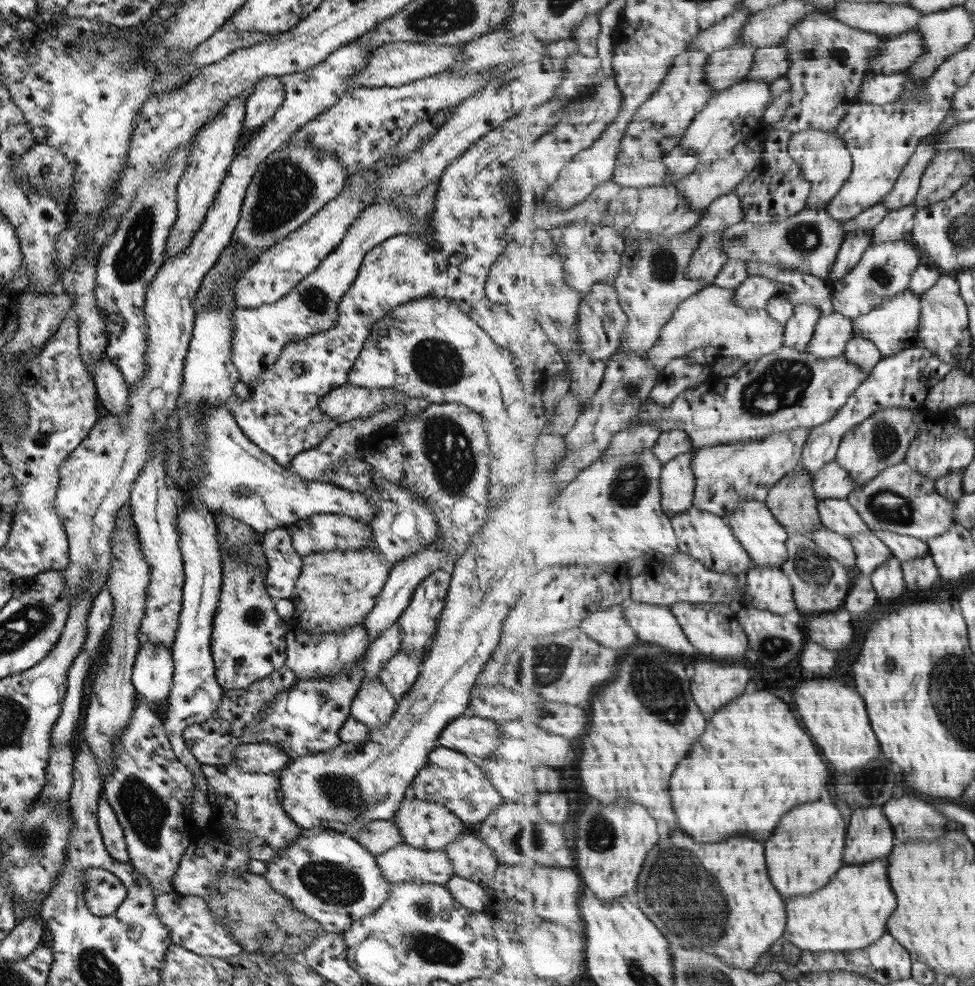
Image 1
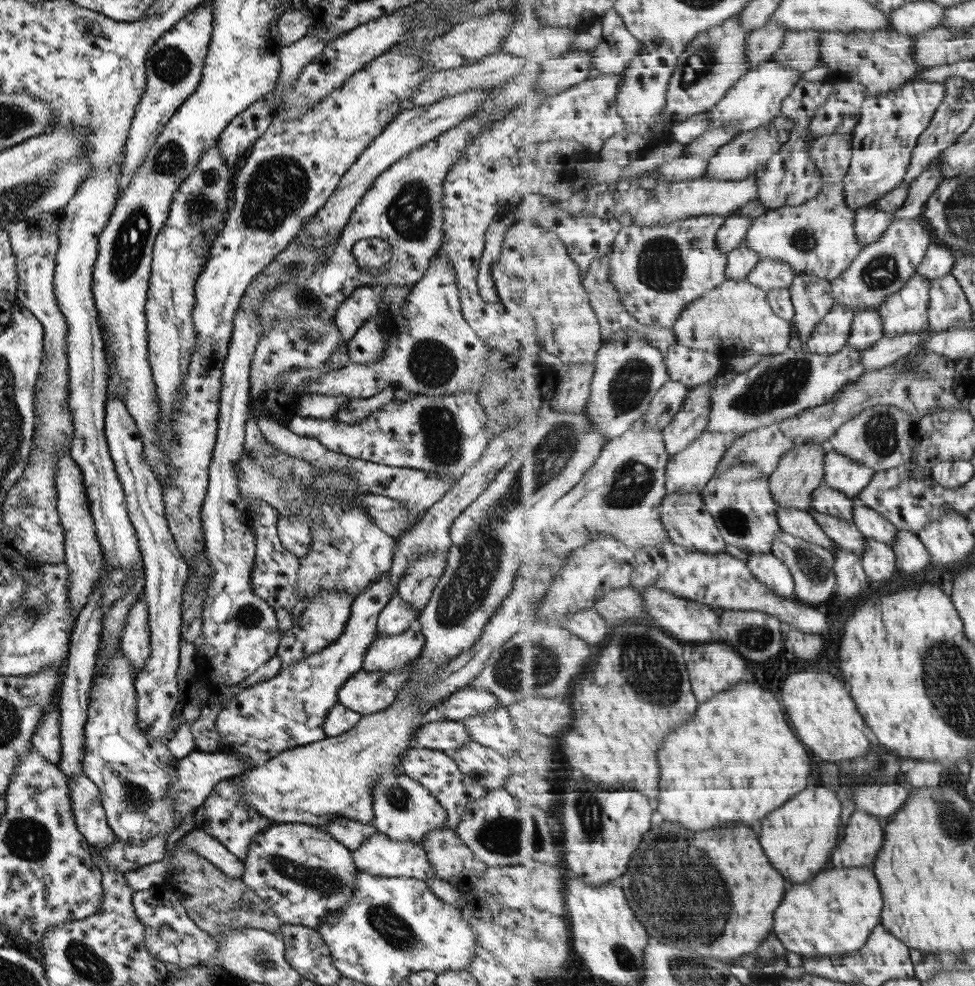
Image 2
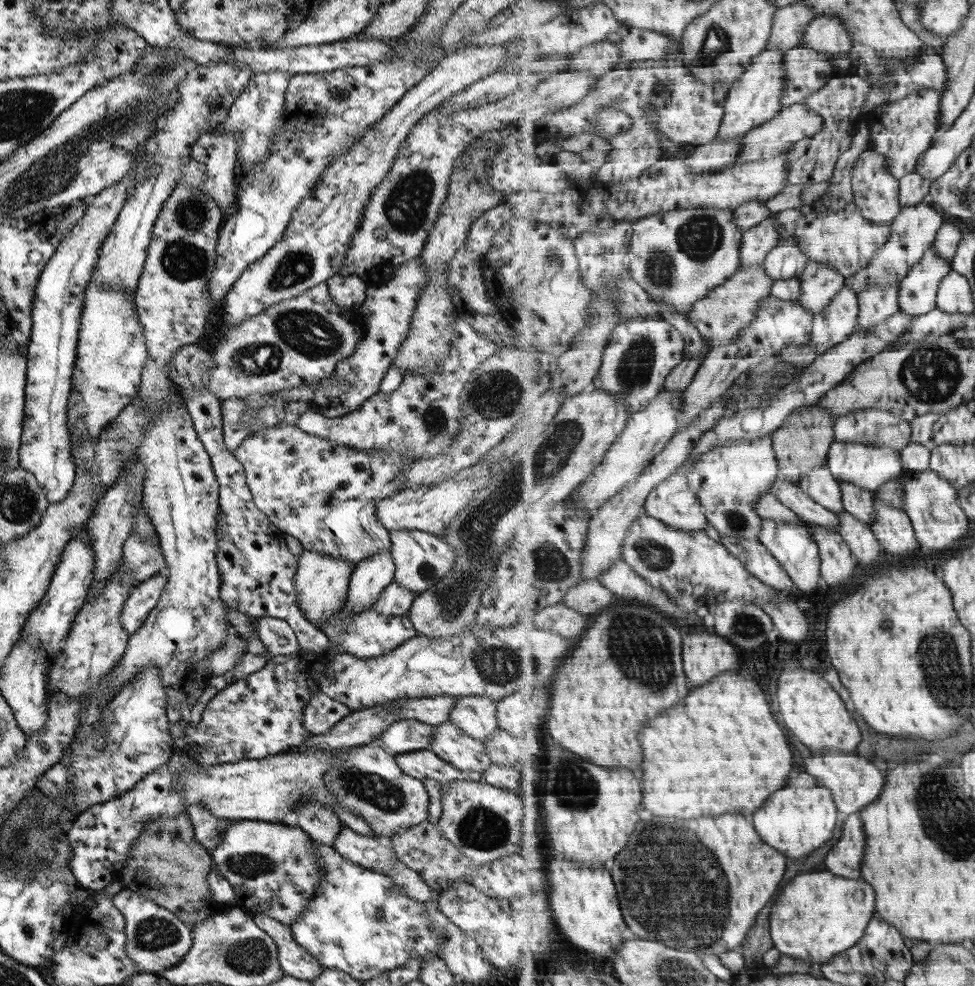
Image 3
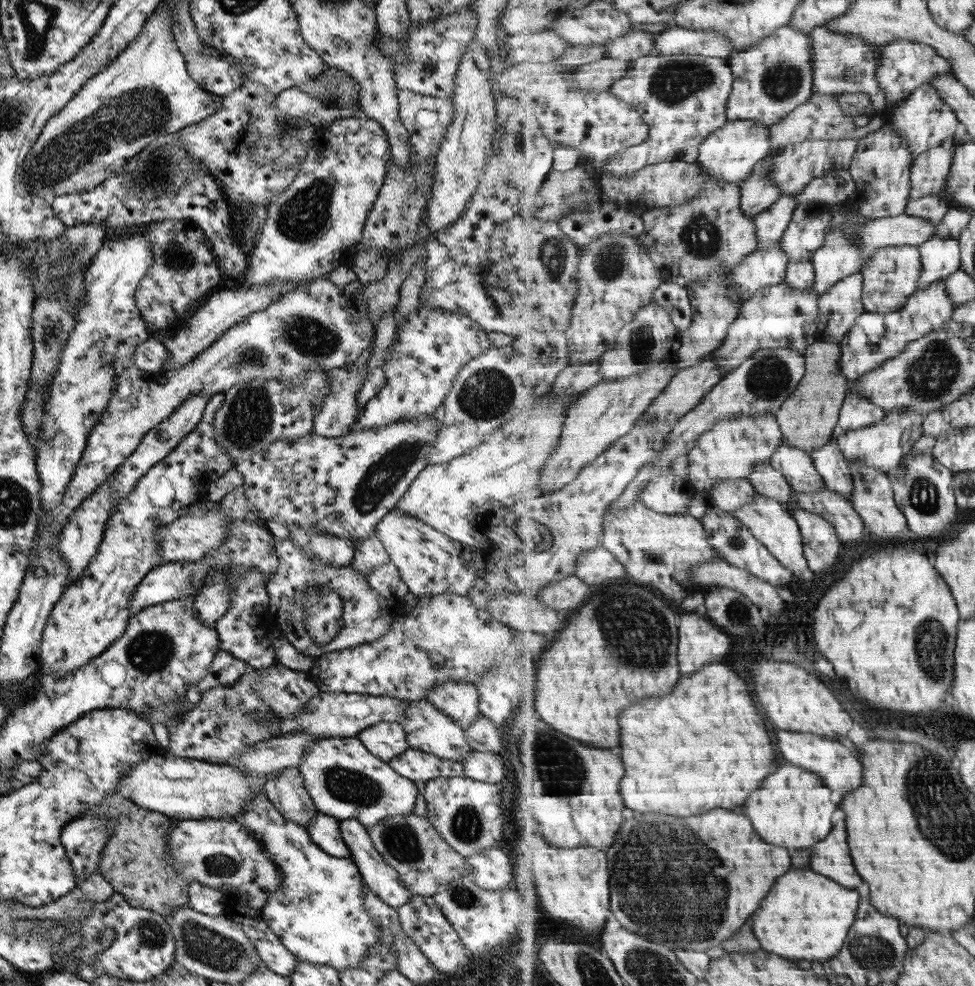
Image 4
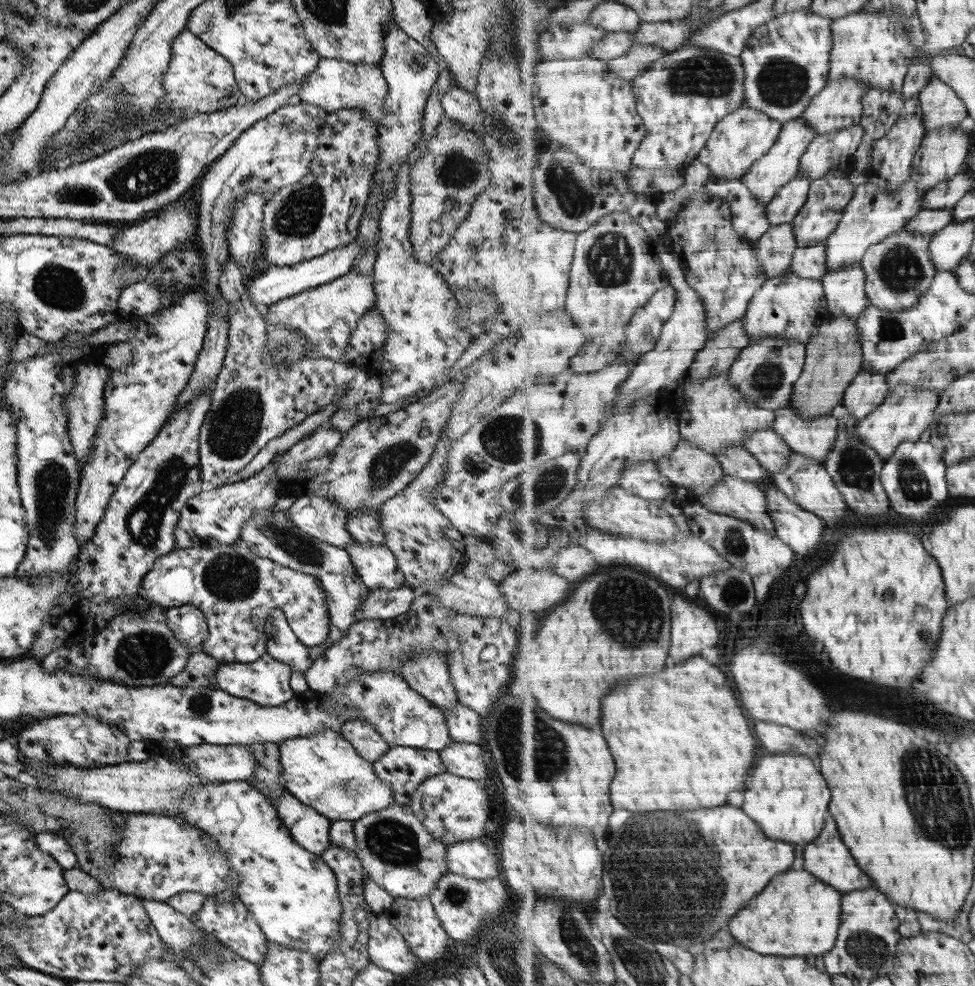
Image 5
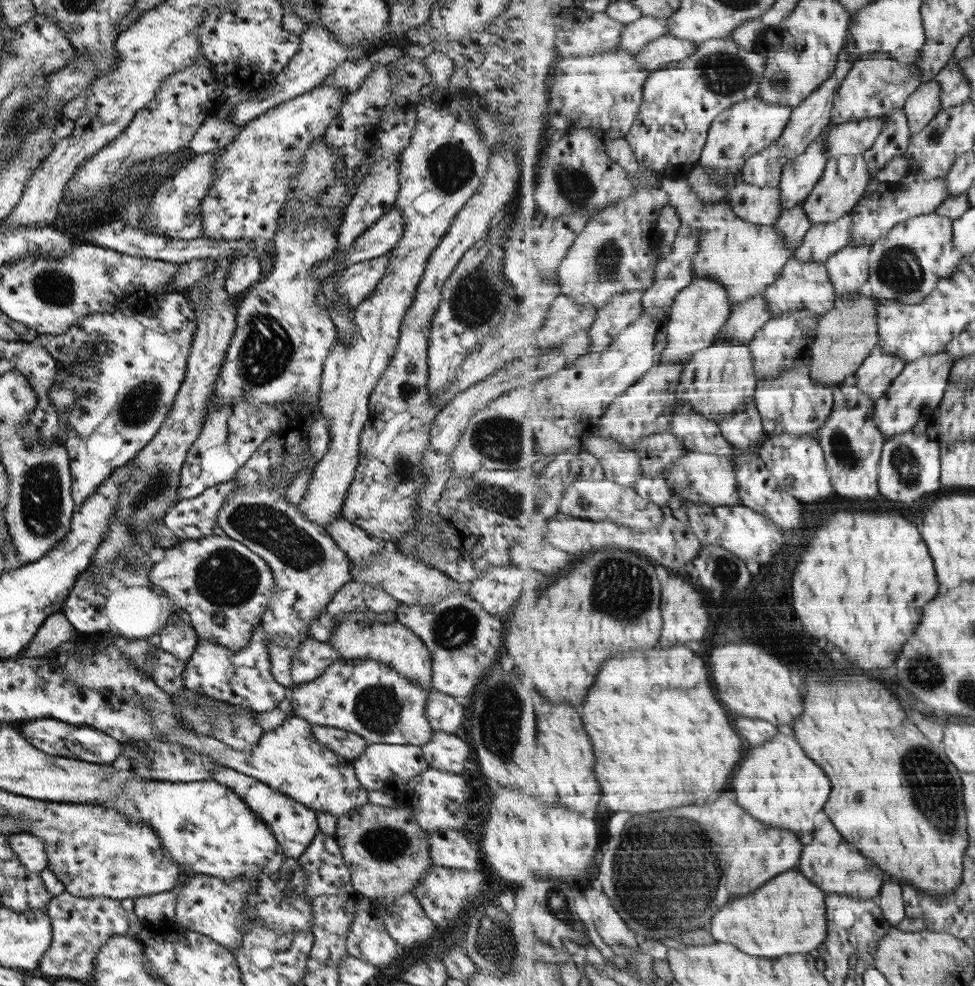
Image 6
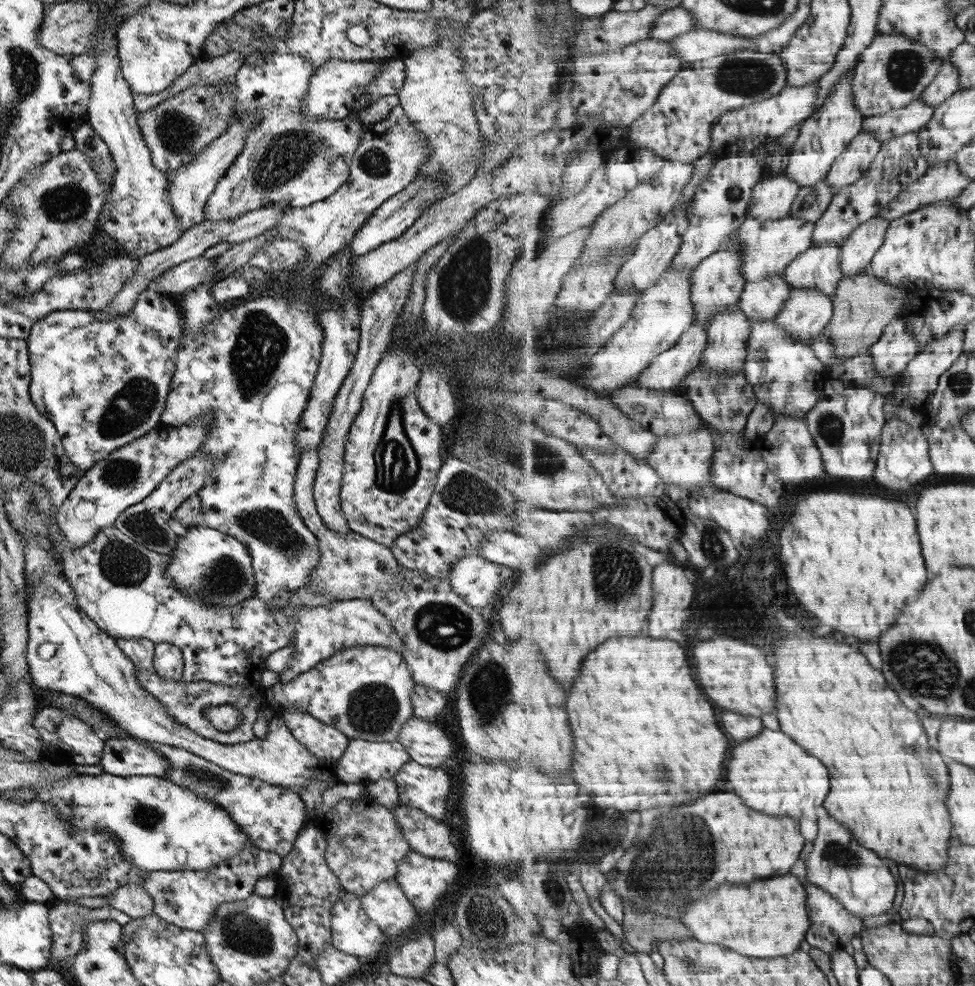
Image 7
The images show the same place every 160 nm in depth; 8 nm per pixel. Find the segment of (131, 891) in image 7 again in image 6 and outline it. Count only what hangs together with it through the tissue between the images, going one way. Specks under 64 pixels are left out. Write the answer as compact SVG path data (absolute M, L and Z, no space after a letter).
M170 891L133 899L133 913L143 922L170 921L175 912L175 897Z

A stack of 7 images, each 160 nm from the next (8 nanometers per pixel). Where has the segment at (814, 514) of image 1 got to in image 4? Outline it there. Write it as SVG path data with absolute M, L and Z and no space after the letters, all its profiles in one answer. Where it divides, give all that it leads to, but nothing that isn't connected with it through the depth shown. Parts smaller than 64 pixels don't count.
M816 340L807 347L806 375L783 406L775 412L783 434L782 444L795 446L807 454L829 444L850 387L851 380L842 371L842 346L840 343Z

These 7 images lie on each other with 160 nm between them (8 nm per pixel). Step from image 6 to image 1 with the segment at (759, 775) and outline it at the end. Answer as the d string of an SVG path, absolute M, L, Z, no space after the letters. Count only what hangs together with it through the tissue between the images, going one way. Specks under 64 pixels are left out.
M823 800L809 802L787 812L787 816L783 816L783 820L779 822L779 830L775 830L775 836L769 836L765 842L765 864L769 868L769 878L775 880L775 886L787 898L797 896L797 894L810 895L817 892L834 878L841 866L845 866L844 852L847 833L848 826L843 814L831 802L823 802Z

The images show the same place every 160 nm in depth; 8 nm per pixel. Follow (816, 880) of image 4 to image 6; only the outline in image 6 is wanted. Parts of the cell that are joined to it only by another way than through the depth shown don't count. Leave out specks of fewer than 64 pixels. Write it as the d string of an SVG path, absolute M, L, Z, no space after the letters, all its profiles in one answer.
M791 870L765 883L755 894L737 898L711 922L715 941L737 946L747 955L765 959L779 959L786 955L809 954L827 942L826 892L799 870Z

